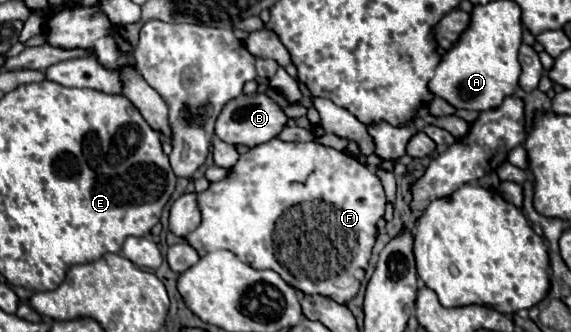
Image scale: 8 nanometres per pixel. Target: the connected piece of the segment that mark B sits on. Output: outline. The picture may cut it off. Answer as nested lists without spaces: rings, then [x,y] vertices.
[[[257,92],[257,94],[241,94],[237,98],[233,98],[229,104],[225,104],[221,116],[217,118],[217,126],[215,126],[215,134],[229,144],[241,144],[247,148],[253,148],[257,144],[265,144],[269,140],[273,140],[275,136],[279,136],[279,132],[285,128],[287,124],[287,116],[281,110],[281,106],[271,100],[265,92]]]

